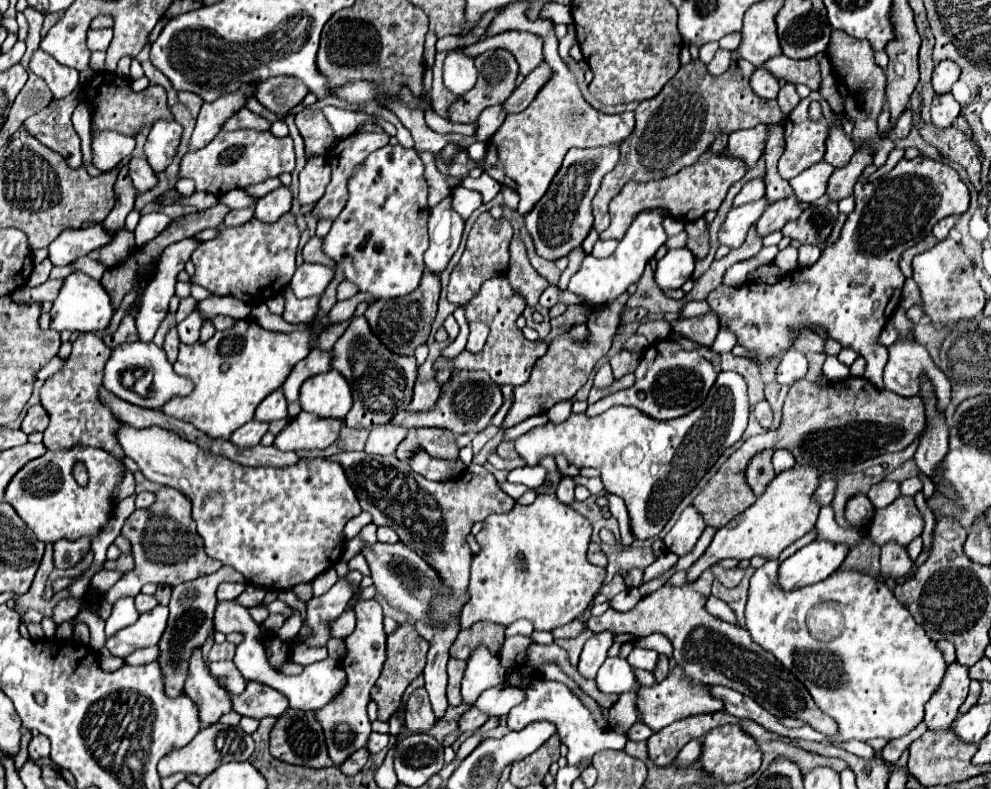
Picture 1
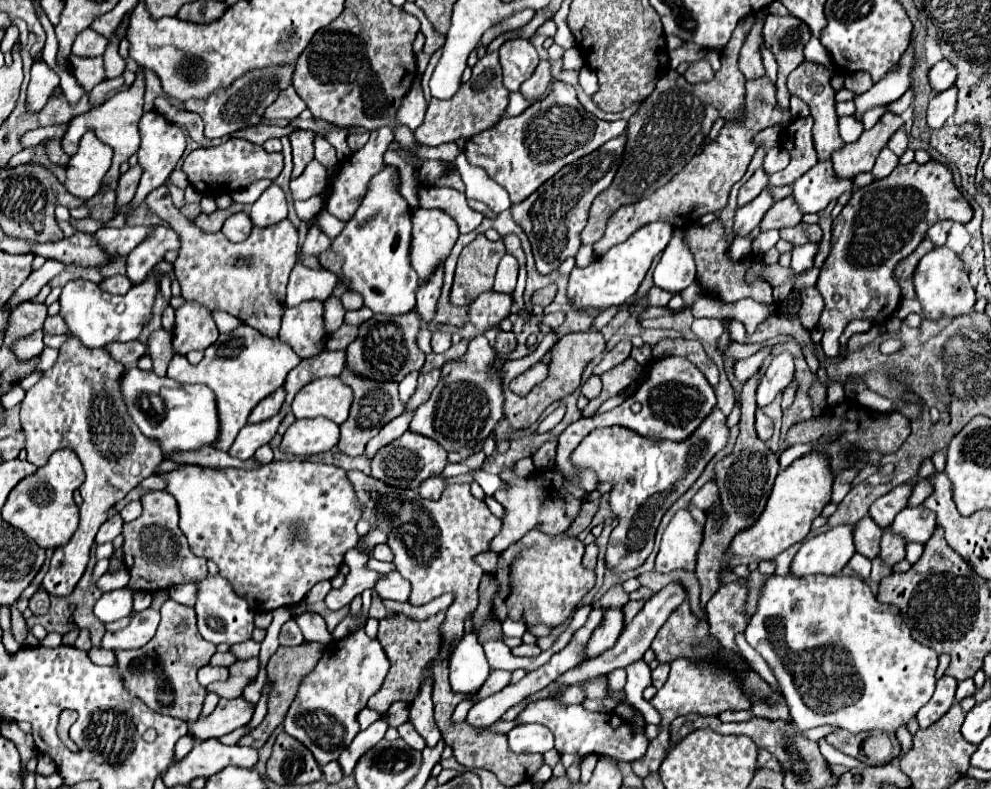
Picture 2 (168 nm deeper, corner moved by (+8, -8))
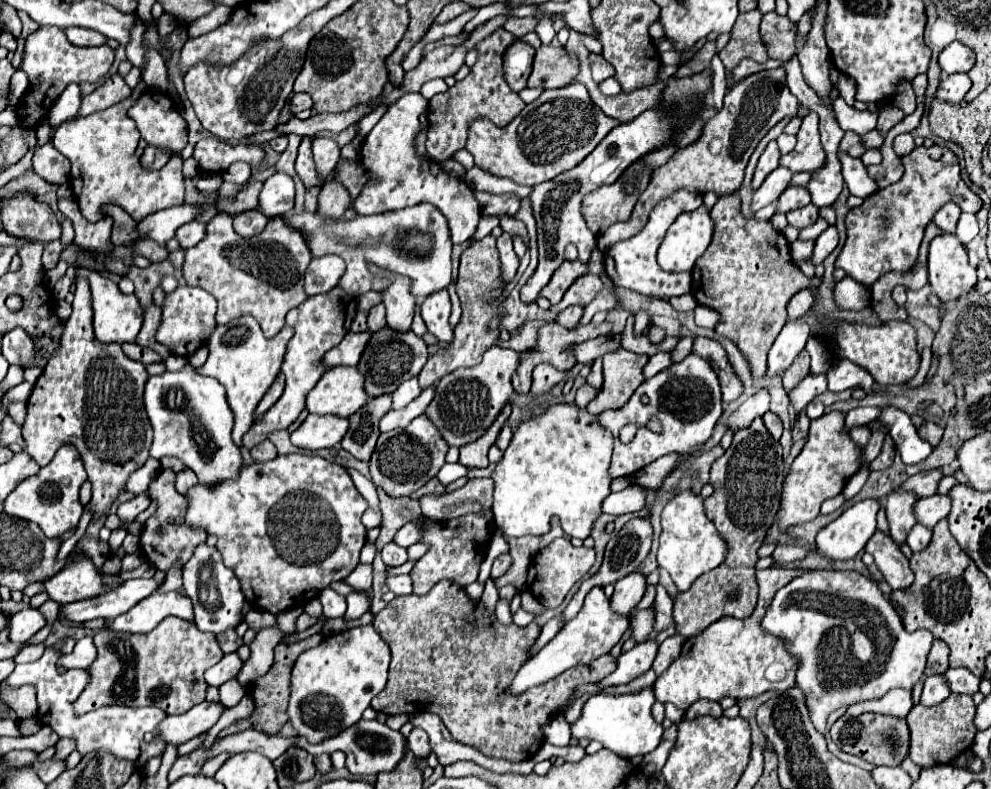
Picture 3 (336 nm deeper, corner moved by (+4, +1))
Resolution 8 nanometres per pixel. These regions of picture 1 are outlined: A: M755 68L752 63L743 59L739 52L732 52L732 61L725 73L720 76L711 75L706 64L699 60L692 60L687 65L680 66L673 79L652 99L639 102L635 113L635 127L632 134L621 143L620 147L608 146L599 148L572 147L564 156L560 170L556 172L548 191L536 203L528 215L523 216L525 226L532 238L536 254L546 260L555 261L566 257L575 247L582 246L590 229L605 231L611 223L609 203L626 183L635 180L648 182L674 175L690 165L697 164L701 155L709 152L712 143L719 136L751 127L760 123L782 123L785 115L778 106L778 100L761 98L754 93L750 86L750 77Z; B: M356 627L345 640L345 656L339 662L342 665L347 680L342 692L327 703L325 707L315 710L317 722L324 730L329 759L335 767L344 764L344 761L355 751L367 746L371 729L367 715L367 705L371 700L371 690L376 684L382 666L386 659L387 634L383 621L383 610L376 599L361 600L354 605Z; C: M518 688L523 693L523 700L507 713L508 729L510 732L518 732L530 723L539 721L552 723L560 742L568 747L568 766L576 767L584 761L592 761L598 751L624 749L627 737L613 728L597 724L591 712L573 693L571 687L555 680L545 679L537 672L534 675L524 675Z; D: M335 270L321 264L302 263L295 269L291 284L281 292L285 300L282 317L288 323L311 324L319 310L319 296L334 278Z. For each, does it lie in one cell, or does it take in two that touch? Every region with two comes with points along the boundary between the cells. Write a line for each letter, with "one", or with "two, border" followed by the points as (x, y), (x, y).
A: two, border (620, 147), (617, 162), (601, 179), (596, 194), (591, 199), (593, 226)
B: one
C: one
D: two, border (291, 284), (292, 292), (299, 298), (308, 296), (318, 297)

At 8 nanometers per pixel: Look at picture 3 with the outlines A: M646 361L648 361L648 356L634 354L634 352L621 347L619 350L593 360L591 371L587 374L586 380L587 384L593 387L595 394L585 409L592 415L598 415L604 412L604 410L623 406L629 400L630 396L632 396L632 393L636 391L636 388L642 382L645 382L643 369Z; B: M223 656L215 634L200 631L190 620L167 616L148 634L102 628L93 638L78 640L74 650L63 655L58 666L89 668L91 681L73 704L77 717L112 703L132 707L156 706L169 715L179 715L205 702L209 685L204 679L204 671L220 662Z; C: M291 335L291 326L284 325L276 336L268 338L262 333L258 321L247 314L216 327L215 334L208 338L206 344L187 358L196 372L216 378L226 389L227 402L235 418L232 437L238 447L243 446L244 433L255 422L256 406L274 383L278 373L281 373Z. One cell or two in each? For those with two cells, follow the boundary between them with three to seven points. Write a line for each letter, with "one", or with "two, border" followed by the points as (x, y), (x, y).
A: two, border (601, 358), (602, 385), (596, 392)
B: two, border (93, 638), (97, 655), (89, 667)
C: two, border (205, 344), (208, 350), (207, 357), (205, 362), (195, 369)

